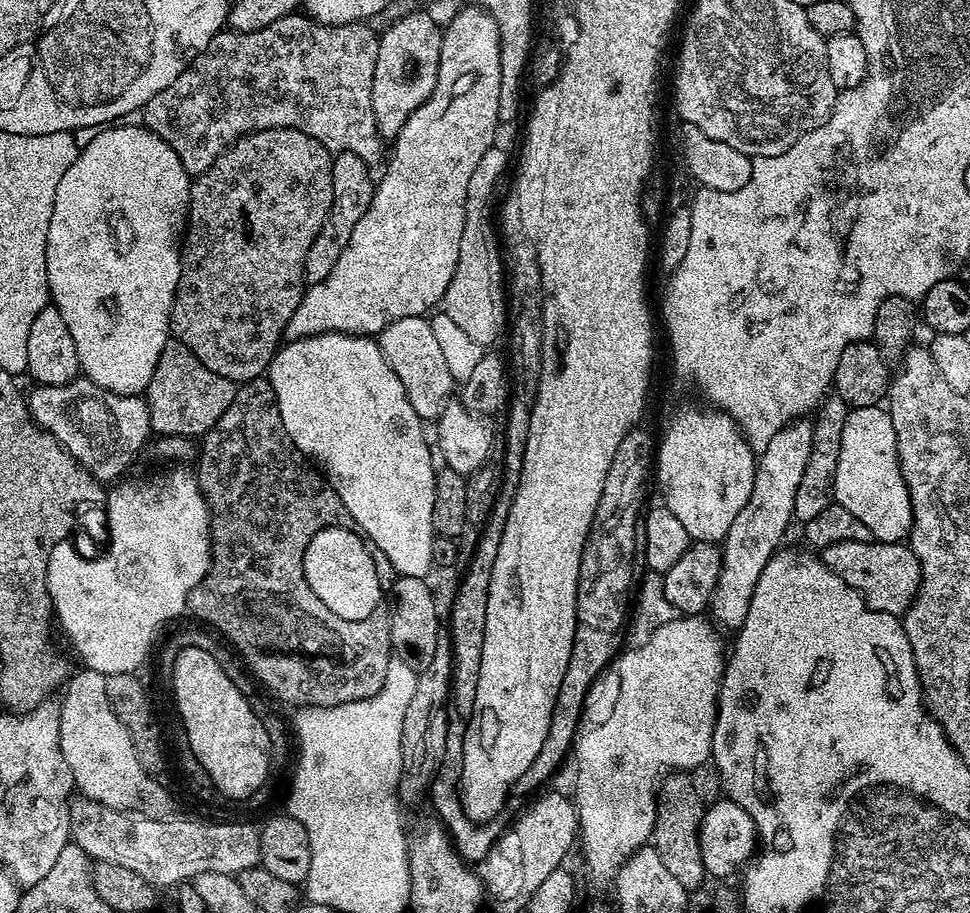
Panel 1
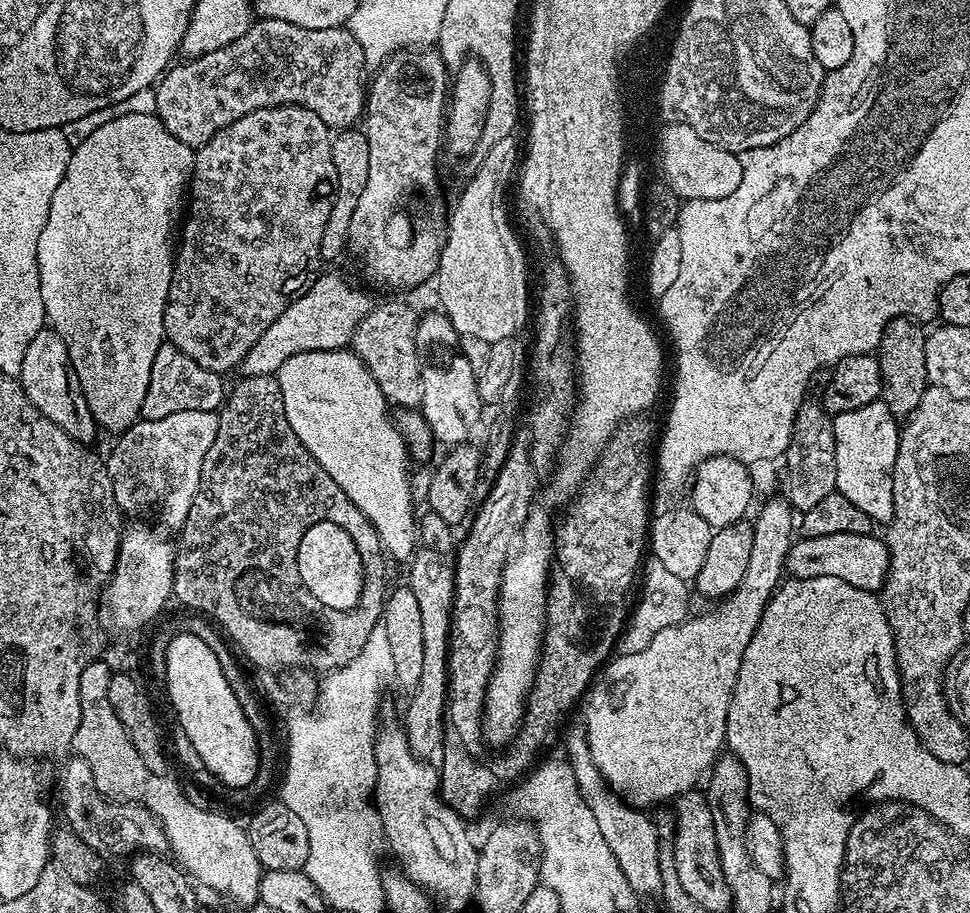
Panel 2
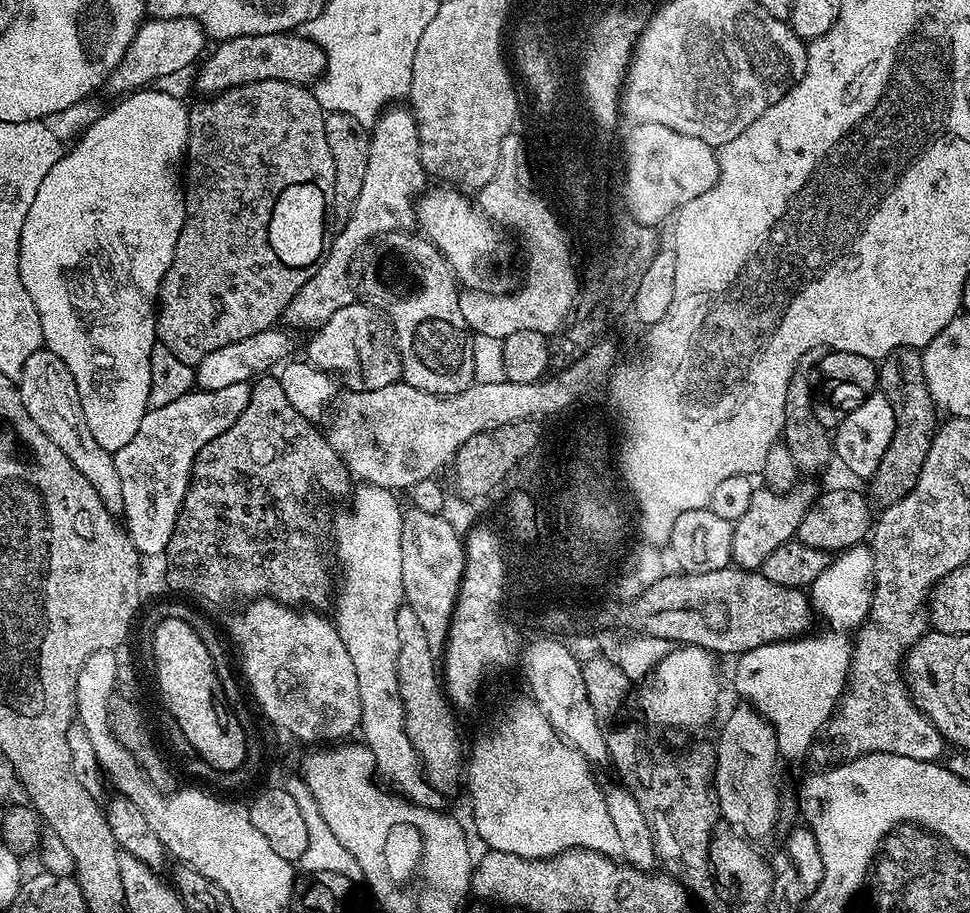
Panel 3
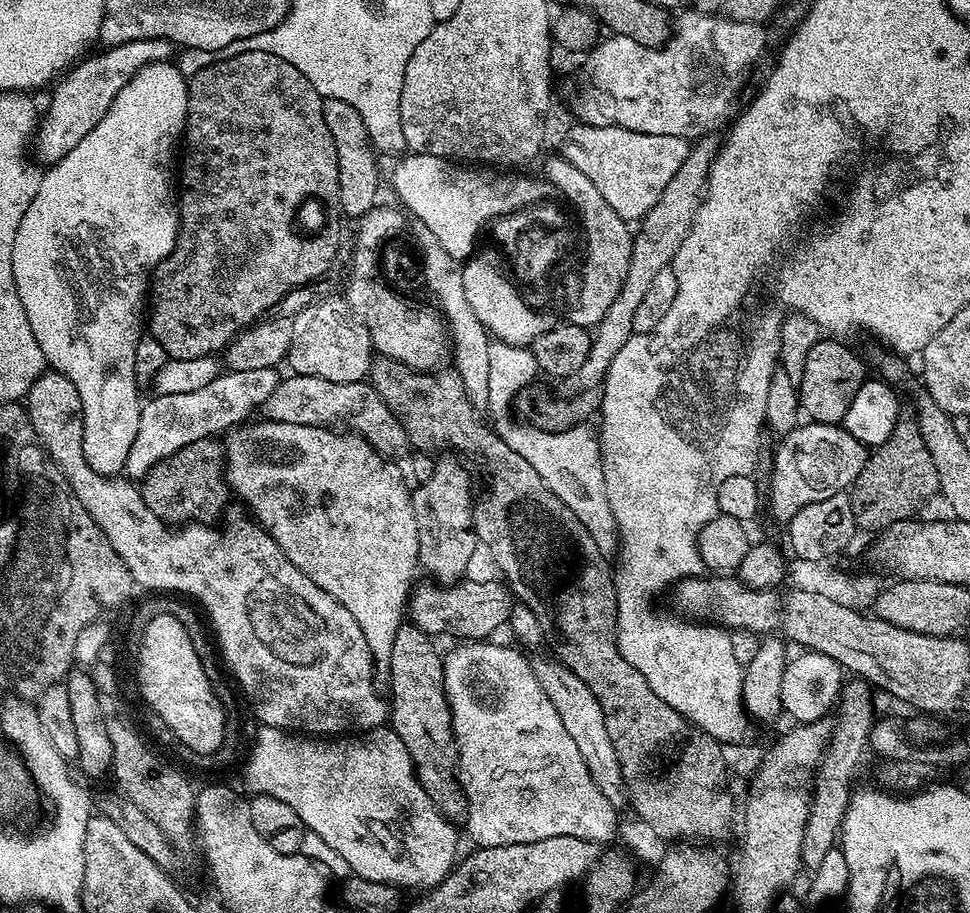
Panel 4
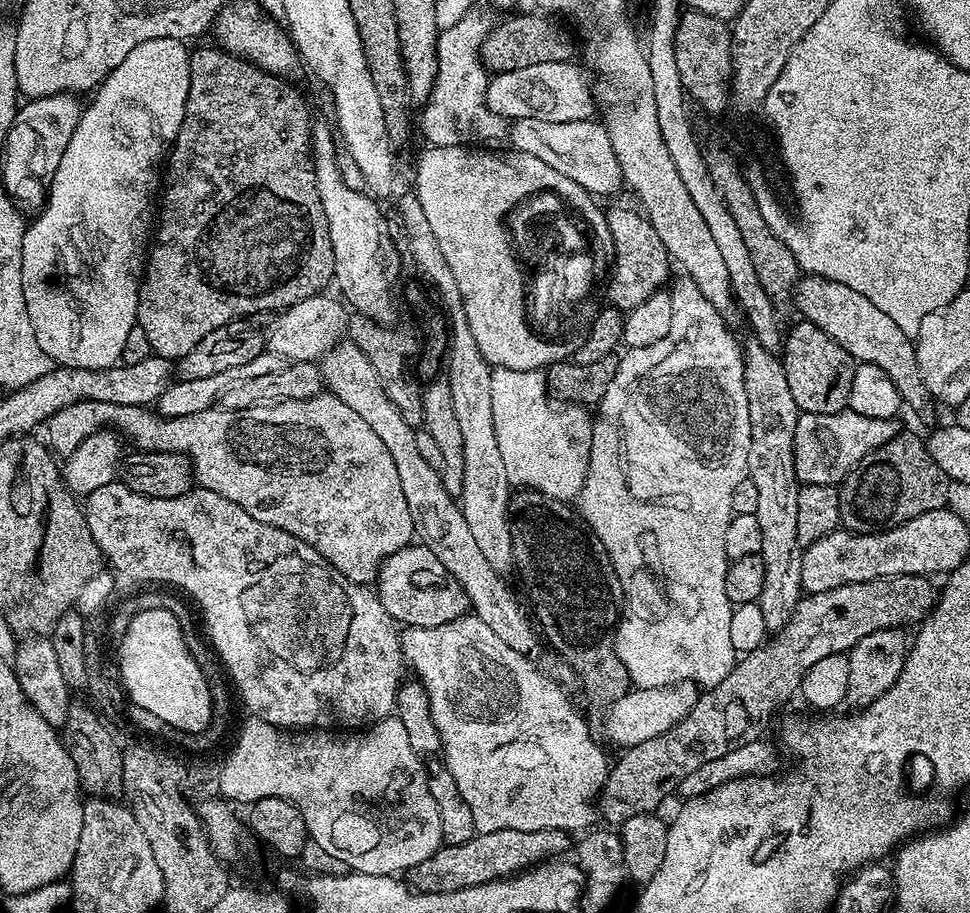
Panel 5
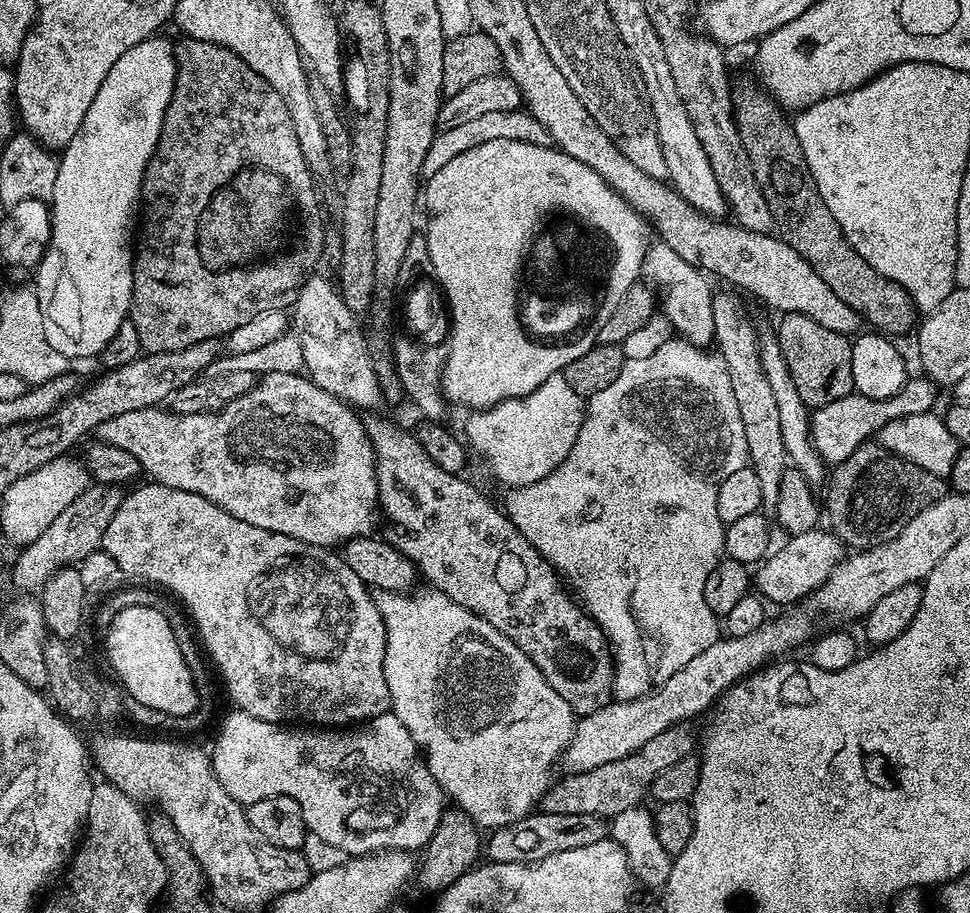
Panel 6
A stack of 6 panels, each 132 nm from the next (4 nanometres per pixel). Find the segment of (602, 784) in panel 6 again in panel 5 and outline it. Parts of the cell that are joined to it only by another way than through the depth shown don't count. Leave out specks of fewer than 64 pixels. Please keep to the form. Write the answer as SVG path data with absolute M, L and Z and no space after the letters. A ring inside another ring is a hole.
M902 574L901 576L887 576L886 578L878 578L870 582L854 582L846 586L834 586L834 590L822 590L821 592L813 592L805 595L798 602L798 606L794 606L794 614L786 622L786 626L782 626L779 632L775 633L762 647L753 652L744 652L743 655L737 659L736 664L732 667L732 672L726 674L726 678L722 678L722 682L718 682L713 688L701 691L696 698L696 705L690 710L690 714L686 718L682 718L682 722L678 722L678 726L674 726L670 730L666 730L666 734L658 734L658 738L650 738L650 742L642 742L638 746L627 749L623 753L624 756L620 761L613 763L608 770L608 780L604 787L600 789L598 797L598 812L601 817L604 816L612 823L612 826L619 826L625 824L630 818L635 816L642 816L645 814L652 814L657 811L656 807L667 798L671 792L675 793L680 787L680 783L687 775L693 773L698 769L698 766L705 765L706 762L713 761L716 758L726 754L736 745L750 743L753 740L761 739L762 733L760 731L764 728L764 723L771 718L772 712L776 711L782 704L786 703L792 695L801 691L804 679L809 670L816 665L817 662L822 662L822 658L827 656L838 656L841 654L848 654L852 647L859 642L860 639L865 638L868 634L873 634L874 631L886 630L887 628L907 629L907 624L919 626L923 624L924 620L930 613L932 608L936 605L938 599L937 585L932 585L933 581L926 576L911 576L910 574Z

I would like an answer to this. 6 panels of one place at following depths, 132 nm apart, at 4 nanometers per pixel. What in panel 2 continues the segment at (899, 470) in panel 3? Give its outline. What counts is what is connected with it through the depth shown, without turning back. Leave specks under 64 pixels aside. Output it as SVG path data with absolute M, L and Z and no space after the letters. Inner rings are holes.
M907 316L894 318L884 328L878 349L880 373L882 374L882 390L880 391L884 405L897 418L907 417L922 402L922 394L930 386L926 374L926 342L925 329L920 329L915 319Z

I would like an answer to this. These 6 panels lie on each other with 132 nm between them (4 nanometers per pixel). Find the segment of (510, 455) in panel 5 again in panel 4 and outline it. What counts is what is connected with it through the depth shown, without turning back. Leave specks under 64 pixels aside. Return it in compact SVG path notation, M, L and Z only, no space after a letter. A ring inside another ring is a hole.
M497 339L492 340L492 345L490 346L490 398L486 409L487 415L492 415L492 420L490 419L491 427L502 438L502 442L506 442L506 446L510 446L510 450L518 450L518 454L522 454L522 458L526 458L526 462L530 462L530 466L534 466L534 470L538 470L542 482L546 482L546 486L550 491L558 494L558 498L562 498L562 502L566 502L566 506L570 506L570 510L574 510L578 522L582 522L582 526L586 526L586 530L590 530L594 542L598 542L600 549L605 554L615 553L618 548L618 533L614 522L614 510L610 510L610 502L606 498L606 478L602 474L600 437L597 429L583 423L575 424L572 428L567 428L561 432L548 432L544 428L536 427L531 422L515 424L512 421L516 395L527 384L533 383L537 376L536 359L531 347L507 344Z

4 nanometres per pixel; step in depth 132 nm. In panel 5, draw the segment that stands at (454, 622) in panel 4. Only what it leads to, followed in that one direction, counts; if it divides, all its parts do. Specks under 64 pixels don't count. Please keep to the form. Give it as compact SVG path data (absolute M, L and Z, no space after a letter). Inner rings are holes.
M419 542L408 544L381 562L374 591L386 614L390 614L397 625L409 628L442 626L470 612L466 590L462 590L458 578L454 578L454 574L450 574L450 570L438 562L438 557Z

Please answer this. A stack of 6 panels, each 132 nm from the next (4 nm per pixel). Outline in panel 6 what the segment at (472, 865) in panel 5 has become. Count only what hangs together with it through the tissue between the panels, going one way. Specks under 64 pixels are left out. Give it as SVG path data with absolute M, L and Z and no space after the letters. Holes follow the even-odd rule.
M533 810L518 822L495 829L486 840L486 856L493 864L536 864L550 854L566 850L582 850L582 846L594 846L594 842L609 839L610 824L605 817L594 814L554 814Z

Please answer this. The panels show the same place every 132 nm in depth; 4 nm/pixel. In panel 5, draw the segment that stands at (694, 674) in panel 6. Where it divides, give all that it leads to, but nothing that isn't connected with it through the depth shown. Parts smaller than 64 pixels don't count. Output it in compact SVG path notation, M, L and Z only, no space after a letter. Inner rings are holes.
M681 680L670 688L633 687L626 695L617 696L611 701L612 709L608 712L604 732L620 750L650 742L650 738L658 738L658 734L666 734L666 730L678 726L678 722L682 722L682 718L686 718L696 705L697 695L697 685L691 680Z

